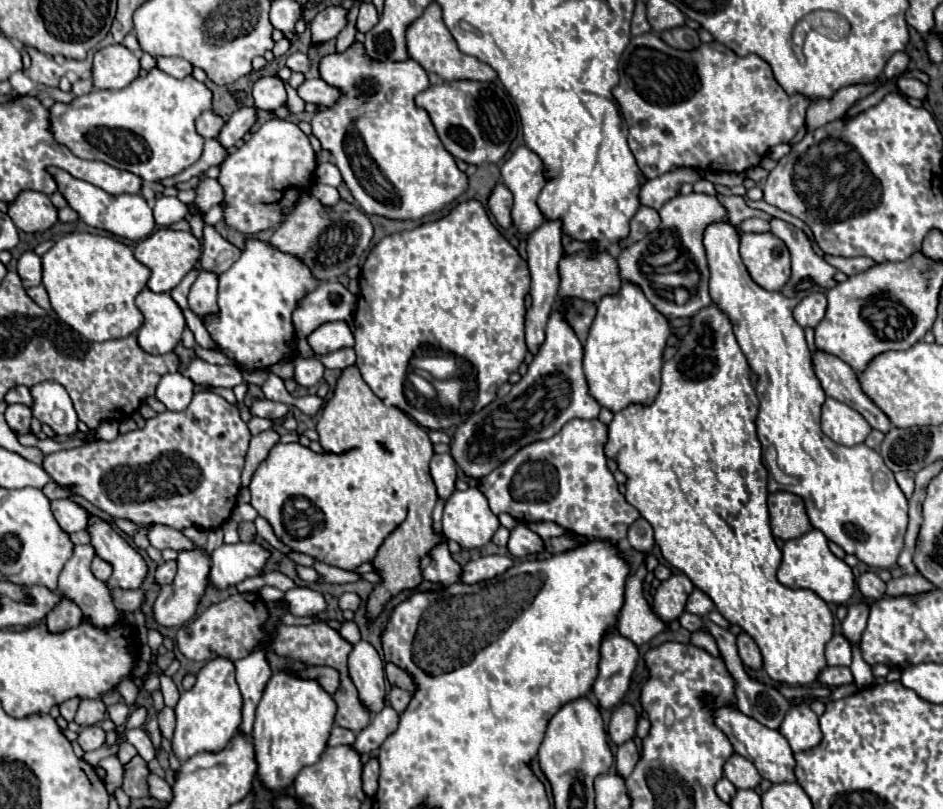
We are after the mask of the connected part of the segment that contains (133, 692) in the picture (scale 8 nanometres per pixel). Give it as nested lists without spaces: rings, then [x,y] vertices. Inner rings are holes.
[[[123,677],[119,683],[117,683],[117,691],[125,697],[125,703],[129,707],[133,707],[137,703],[137,695],[139,695],[139,689],[133,685],[133,681],[129,677]]]

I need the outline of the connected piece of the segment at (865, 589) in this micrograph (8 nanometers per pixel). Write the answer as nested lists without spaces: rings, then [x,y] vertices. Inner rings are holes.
[[[867,571],[857,579],[857,587],[859,591],[867,597],[867,599],[881,599],[885,595],[885,583],[879,579],[877,573]]]

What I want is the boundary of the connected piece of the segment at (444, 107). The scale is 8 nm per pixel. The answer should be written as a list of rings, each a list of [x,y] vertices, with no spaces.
[[[499,79],[493,83],[447,81],[431,85],[415,97],[415,103],[429,113],[445,149],[471,165],[501,161],[517,135],[517,115]]]

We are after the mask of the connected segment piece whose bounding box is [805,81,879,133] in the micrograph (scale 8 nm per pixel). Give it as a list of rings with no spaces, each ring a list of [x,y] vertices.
[[[877,83],[871,85],[853,85],[853,87],[845,87],[841,91],[835,93],[833,99],[821,99],[821,101],[813,101],[807,109],[807,117],[805,117],[805,129],[807,133],[813,129],[819,129],[821,125],[827,125],[829,121],[837,121],[843,119],[847,109],[863,95],[869,95],[875,91]]]

